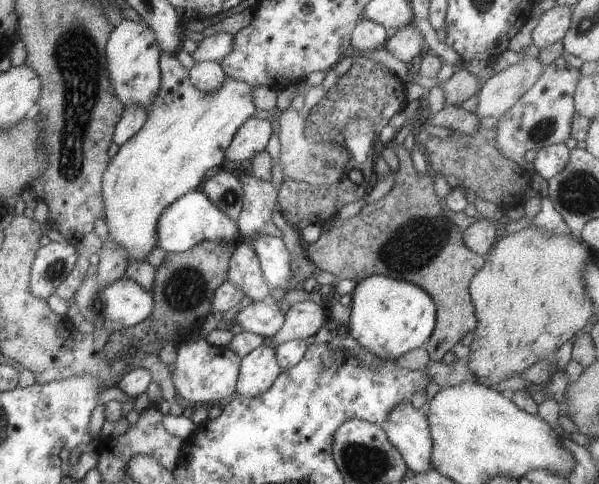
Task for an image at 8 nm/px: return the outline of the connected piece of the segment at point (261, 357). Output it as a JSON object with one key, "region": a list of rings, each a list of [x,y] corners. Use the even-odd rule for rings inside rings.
{"region":[[[261,344],[240,358],[236,379],[236,392],[255,397],[265,393],[275,378],[283,371],[275,359],[275,351],[269,345]]]}

